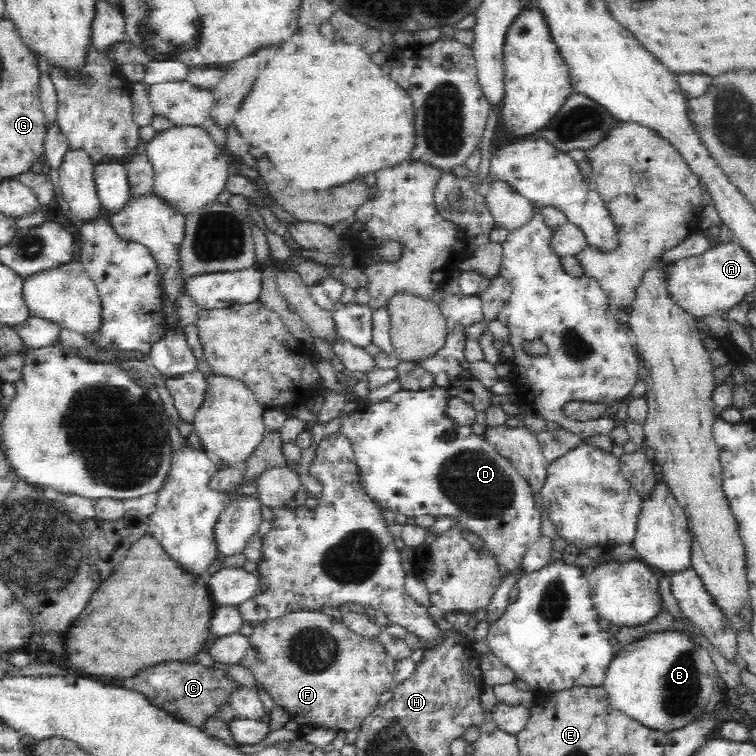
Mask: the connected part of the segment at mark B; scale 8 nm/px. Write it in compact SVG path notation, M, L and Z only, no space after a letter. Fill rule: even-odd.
M686 630L664 631L646 634L634 642L624 642L616 656L608 664L602 688L609 696L610 704L652 730L670 732L696 718L714 692L716 665L706 648L703 648Z

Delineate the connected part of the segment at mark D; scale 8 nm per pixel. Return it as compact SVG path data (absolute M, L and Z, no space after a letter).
M437 385L428 390L402 388L385 400L369 405L363 404L358 410L360 414L354 412L348 418L340 415L326 424L316 422L311 430L314 442L310 449L302 452L295 470L307 491L320 496L323 482L311 474L316 452L327 434L344 434L353 449L358 469L358 483L376 506L407 517L422 514L433 514L438 517L460 516L458 523L479 534L495 557L510 570L523 559L526 546L538 536L542 512L536 508L536 501L526 479L514 470L512 463L503 458L486 439L472 433L471 427L460 426L448 416L447 406L451 398L448 389Z

